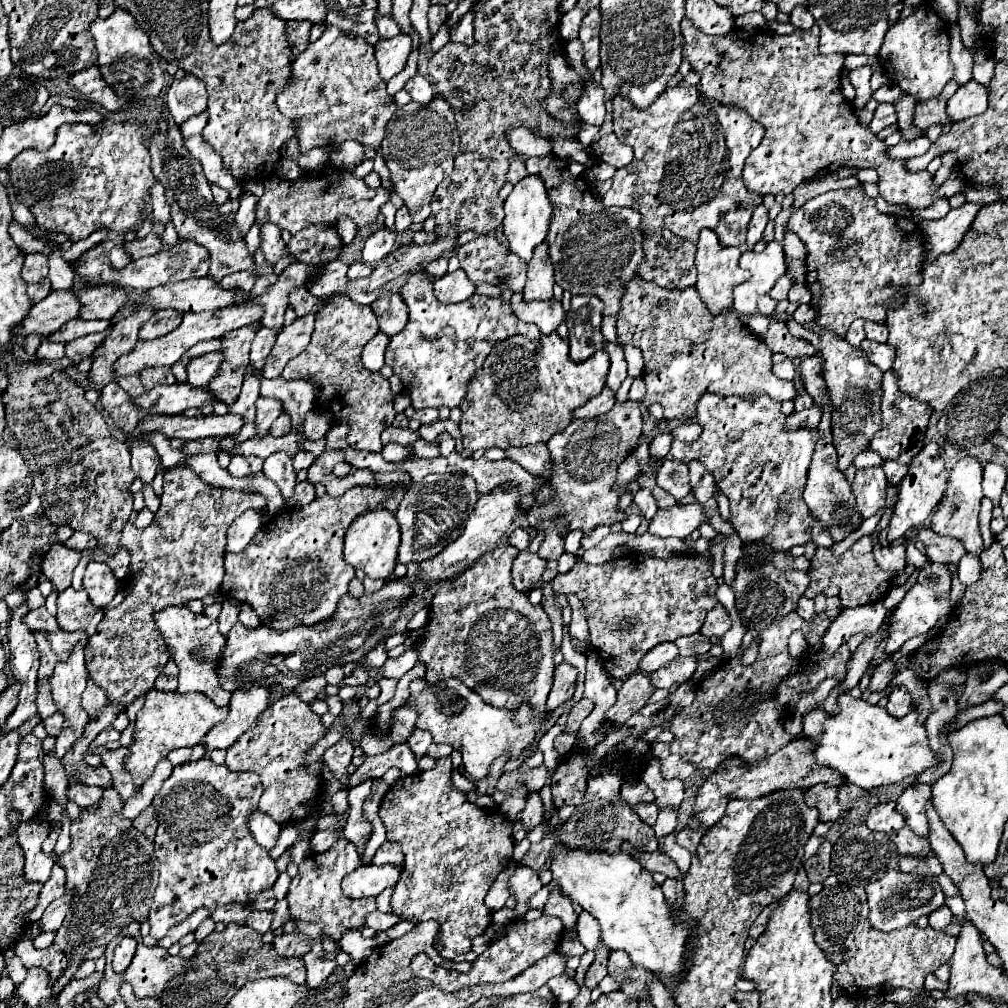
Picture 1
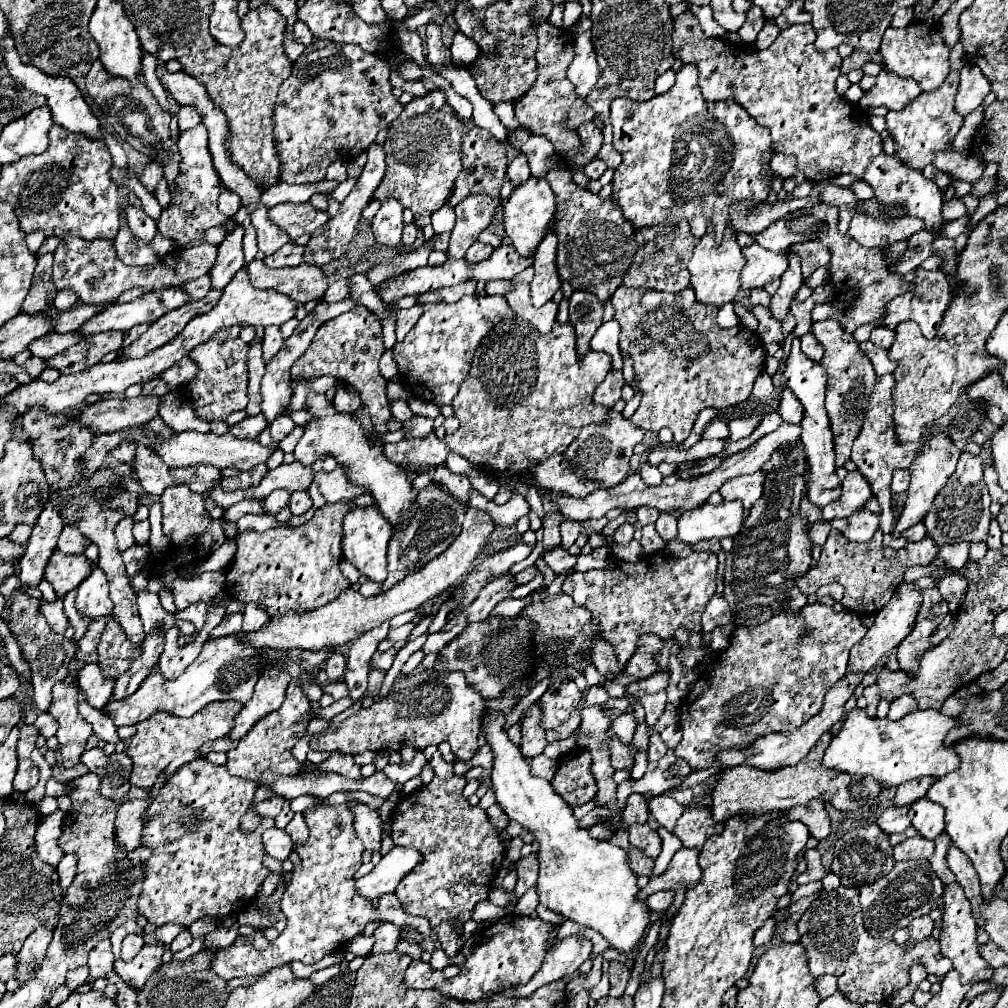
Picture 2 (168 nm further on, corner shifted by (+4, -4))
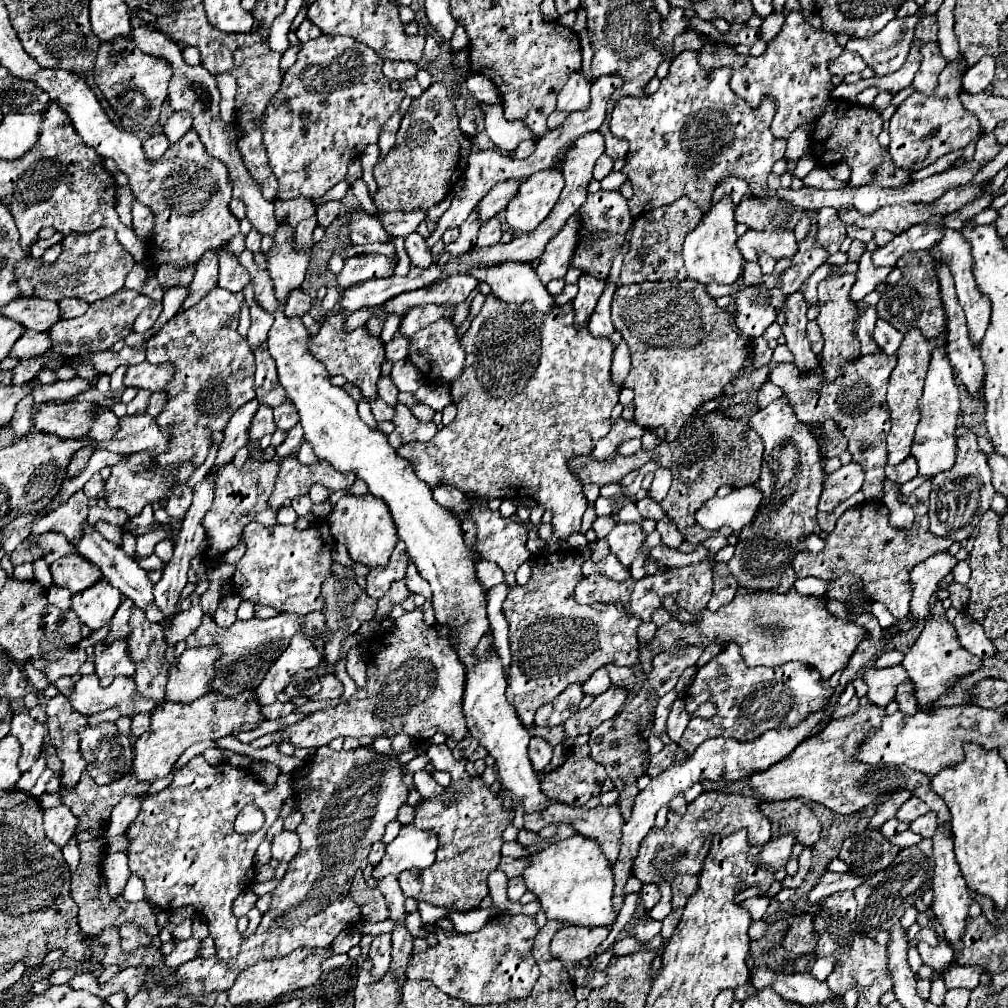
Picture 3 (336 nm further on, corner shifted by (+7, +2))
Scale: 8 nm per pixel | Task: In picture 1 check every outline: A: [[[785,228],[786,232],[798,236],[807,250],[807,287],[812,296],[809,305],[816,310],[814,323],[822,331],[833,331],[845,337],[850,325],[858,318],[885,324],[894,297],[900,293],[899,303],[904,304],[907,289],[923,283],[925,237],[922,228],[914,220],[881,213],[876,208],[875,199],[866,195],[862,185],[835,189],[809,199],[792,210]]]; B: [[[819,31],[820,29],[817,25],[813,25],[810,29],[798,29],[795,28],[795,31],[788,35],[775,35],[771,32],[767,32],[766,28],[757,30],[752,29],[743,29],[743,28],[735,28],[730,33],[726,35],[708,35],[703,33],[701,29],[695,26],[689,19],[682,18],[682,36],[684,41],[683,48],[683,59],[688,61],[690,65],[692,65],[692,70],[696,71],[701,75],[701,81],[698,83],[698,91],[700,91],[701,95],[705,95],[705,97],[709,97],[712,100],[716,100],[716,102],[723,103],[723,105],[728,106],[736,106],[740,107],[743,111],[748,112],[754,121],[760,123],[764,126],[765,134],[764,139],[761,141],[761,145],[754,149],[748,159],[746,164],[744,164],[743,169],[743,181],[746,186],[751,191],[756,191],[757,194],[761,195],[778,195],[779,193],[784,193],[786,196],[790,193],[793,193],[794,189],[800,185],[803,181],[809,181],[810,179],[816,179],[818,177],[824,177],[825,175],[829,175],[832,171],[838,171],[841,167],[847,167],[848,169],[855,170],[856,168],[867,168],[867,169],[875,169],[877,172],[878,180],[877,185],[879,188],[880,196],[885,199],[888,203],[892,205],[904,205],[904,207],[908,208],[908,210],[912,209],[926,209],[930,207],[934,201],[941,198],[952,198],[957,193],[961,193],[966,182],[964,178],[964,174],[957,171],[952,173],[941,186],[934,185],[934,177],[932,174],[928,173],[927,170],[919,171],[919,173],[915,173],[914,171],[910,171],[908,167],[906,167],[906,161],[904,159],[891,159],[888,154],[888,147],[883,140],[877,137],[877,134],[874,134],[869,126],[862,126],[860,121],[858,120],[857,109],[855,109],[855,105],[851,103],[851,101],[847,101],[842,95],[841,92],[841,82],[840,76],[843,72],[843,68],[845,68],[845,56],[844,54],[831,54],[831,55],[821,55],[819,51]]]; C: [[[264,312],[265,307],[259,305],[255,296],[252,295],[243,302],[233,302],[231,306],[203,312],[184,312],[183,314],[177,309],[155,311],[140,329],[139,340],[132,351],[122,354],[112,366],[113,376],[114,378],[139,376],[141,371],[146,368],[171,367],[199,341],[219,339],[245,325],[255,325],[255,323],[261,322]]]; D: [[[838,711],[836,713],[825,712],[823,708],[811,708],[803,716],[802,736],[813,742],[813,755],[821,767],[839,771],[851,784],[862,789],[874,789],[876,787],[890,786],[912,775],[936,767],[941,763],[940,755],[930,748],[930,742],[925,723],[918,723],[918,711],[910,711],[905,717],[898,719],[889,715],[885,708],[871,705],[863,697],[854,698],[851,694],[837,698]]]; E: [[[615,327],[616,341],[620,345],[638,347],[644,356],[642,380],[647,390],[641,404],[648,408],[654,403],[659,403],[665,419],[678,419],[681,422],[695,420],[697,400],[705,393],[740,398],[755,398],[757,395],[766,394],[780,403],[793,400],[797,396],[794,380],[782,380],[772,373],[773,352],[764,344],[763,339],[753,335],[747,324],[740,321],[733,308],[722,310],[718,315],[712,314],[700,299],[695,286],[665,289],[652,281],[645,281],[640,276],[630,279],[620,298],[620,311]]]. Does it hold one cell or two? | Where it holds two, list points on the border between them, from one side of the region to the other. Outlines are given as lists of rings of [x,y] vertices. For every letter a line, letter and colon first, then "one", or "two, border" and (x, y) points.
A: one
B: one
C: two, border (183, 314), (180, 323), (166, 334), (158, 338), (139, 340)
D: one
E: one

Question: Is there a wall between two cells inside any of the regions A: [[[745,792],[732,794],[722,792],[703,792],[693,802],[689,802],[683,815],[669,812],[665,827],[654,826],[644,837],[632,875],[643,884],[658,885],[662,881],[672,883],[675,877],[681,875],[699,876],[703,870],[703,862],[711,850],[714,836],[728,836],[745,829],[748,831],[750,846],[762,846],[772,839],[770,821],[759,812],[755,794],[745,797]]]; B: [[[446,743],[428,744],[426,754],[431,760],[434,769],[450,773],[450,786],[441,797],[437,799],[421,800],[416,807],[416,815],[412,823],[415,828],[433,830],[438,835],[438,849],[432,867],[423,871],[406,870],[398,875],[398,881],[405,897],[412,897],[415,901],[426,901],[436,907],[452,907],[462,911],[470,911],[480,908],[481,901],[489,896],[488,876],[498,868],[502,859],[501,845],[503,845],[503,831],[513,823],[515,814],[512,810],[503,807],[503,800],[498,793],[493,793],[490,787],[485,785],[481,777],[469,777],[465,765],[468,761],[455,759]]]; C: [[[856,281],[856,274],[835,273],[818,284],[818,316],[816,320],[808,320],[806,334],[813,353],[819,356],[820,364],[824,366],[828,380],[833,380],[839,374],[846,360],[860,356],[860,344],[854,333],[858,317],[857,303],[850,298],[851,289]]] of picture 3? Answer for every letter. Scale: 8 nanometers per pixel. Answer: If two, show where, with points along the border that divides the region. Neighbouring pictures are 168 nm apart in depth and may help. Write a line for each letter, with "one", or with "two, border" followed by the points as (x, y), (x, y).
A: one
B: one
C: two, border (816, 320), (823, 339), (823, 346), (819, 356)

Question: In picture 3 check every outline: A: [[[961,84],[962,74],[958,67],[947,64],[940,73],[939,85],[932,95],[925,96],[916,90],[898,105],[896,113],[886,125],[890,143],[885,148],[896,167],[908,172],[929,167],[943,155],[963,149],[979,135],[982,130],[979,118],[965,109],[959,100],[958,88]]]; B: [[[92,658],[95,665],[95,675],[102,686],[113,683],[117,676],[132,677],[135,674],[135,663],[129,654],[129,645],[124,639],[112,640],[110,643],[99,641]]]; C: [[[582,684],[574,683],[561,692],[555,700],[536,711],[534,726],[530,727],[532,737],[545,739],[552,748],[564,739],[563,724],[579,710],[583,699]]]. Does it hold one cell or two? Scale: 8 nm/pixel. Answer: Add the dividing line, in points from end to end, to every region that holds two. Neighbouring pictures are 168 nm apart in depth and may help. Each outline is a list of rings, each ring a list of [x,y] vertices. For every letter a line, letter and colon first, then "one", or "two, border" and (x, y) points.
A: one
B: one
C: two, border (562, 724), (551, 727), (534, 726)

